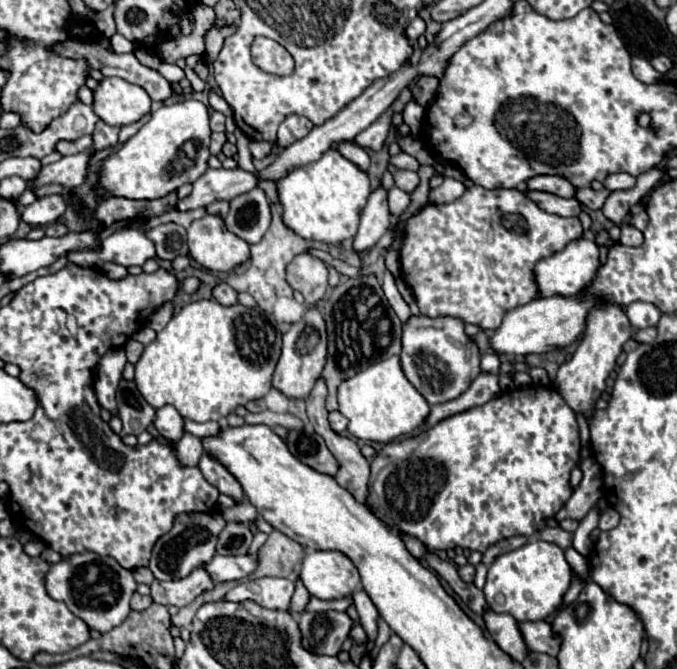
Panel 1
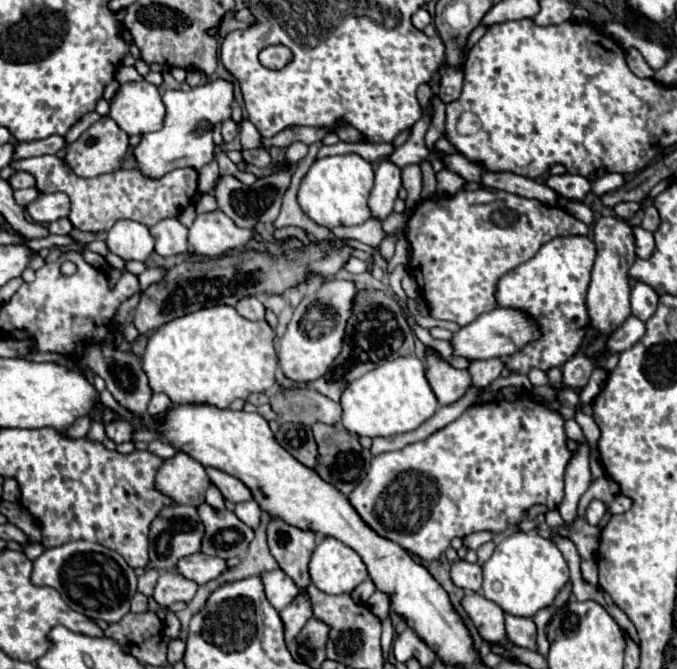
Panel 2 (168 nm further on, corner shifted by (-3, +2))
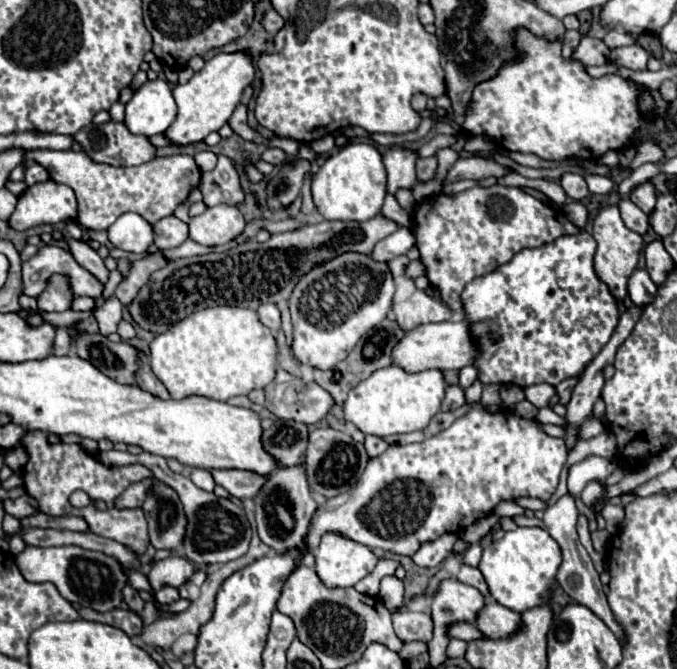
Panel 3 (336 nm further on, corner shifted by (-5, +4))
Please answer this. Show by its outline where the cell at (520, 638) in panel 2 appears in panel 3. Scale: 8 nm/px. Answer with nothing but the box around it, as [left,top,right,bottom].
[474,600,520,638]

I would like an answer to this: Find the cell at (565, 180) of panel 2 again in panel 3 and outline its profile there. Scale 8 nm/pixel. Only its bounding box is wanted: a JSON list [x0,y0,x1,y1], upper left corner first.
[560,172,590,200]

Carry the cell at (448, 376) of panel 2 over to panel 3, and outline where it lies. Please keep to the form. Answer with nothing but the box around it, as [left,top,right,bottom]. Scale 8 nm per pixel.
[442,386,464,410]

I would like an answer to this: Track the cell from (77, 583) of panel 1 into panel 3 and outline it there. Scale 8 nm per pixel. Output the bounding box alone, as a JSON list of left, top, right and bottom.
[16,546,126,612]

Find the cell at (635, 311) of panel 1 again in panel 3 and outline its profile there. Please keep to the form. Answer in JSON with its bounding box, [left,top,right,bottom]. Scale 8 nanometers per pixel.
[628,268,656,306]

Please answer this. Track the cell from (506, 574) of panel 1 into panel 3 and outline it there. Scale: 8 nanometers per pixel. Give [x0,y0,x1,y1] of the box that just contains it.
[478,528,560,612]

